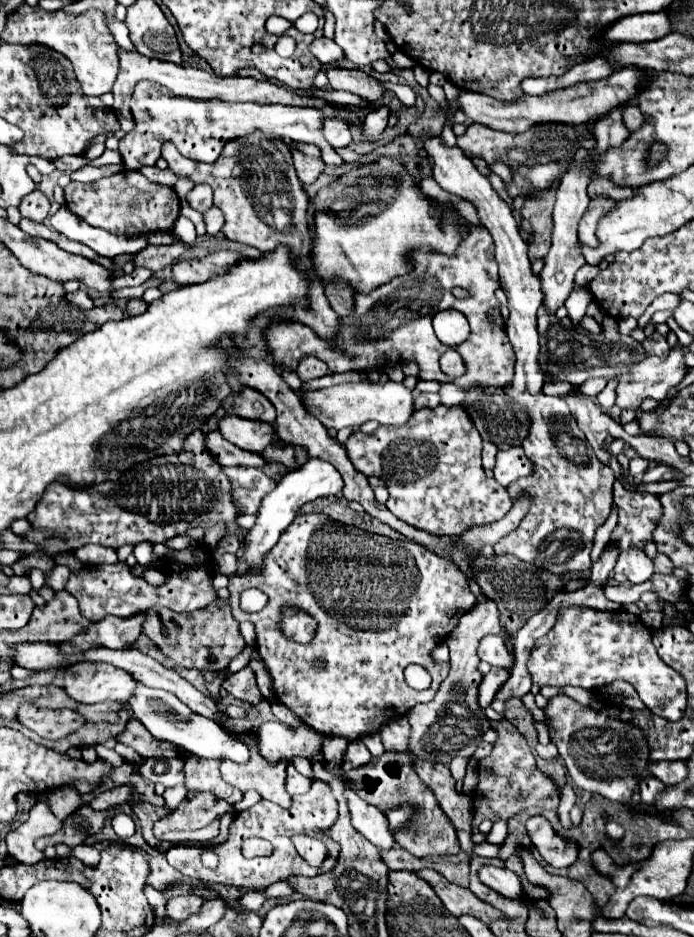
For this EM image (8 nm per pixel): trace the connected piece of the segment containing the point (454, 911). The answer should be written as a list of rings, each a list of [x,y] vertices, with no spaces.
[[[419,869],[415,873],[433,887],[433,891],[437,893],[437,897],[445,905],[445,909],[451,915],[455,915],[455,917],[462,915],[462,907],[481,907],[484,904],[469,889],[463,889],[459,885],[447,883],[447,879],[443,875],[439,875],[437,871],[433,871],[433,869]]]

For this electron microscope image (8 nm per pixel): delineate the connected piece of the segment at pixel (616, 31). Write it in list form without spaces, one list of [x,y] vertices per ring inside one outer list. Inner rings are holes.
[[[665,11],[657,13],[641,13],[619,19],[605,31],[607,41],[621,41],[621,43],[647,43],[661,39],[671,33],[671,21]]]

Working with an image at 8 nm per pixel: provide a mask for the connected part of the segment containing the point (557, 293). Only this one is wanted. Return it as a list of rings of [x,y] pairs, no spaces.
[[[571,165],[569,173],[563,177],[563,181],[557,189],[557,203],[555,203],[555,211],[553,211],[553,221],[555,221],[553,245],[551,245],[549,253],[545,255],[545,267],[539,275],[541,291],[543,291],[543,305],[549,315],[555,315],[555,311],[565,303],[565,299],[569,297],[569,293],[575,287],[575,281],[573,281],[575,271],[583,265],[583,255],[577,245],[577,227],[589,205],[587,185],[589,185],[589,171],[581,169],[579,165]]]

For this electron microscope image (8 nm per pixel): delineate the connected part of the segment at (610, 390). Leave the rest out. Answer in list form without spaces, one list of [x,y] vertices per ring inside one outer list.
[[[611,379],[607,387],[597,395],[597,401],[605,411],[609,411],[615,405],[615,387],[617,387],[617,379]]]

